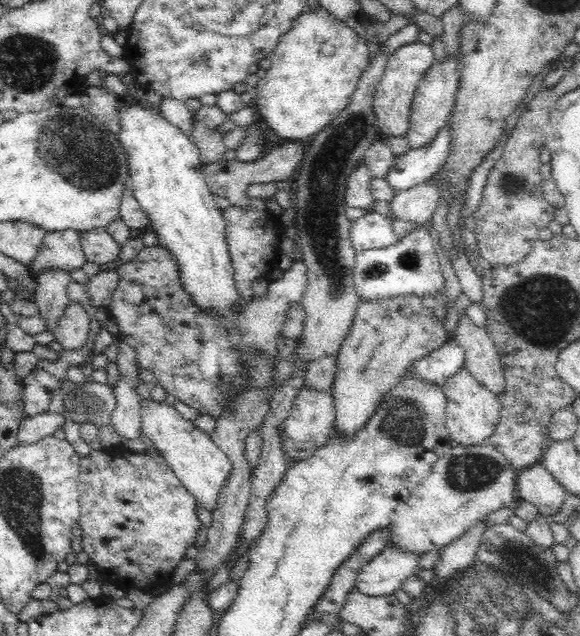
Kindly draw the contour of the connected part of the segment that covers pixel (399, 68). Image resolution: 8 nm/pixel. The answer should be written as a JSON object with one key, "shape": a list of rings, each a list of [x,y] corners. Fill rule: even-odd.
{"shape":[[[415,41],[399,47],[388,57],[383,78],[379,81],[372,100],[372,109],[377,117],[375,125],[382,137],[404,137],[410,122],[410,108],[418,82],[423,73],[433,64],[430,45]]]}

